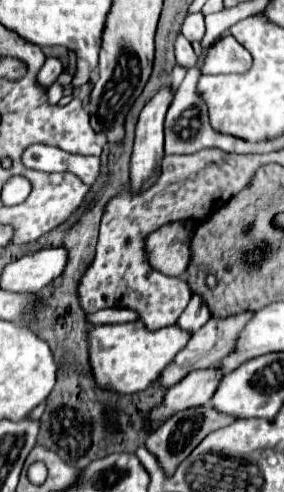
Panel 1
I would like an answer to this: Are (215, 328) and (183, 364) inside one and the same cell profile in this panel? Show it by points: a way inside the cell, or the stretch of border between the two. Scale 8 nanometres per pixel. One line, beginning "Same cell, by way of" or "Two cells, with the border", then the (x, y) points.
Same cell, by way of (203, 349)

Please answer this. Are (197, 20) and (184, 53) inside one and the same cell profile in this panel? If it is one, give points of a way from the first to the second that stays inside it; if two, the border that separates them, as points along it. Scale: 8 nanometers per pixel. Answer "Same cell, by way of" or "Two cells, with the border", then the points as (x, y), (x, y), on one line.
Two cells, with the border (181, 34), (192, 44)

